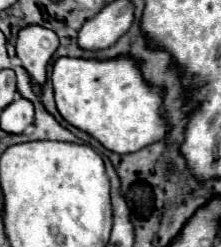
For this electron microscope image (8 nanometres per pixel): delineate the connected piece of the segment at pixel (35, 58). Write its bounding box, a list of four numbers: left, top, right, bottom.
[17,25,59,85]

